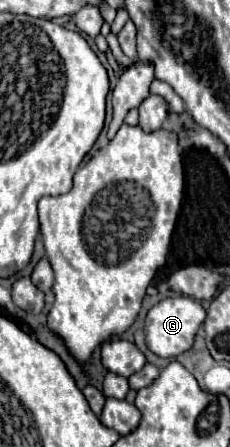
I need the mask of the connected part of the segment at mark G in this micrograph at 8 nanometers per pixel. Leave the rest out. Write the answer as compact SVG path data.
M175 295L159 301L155 307L149 309L145 317L145 335L147 335L147 347L159 355L159 357L177 357L193 347L195 335L199 327L205 321L205 309L199 301L189 299L185 295Z

